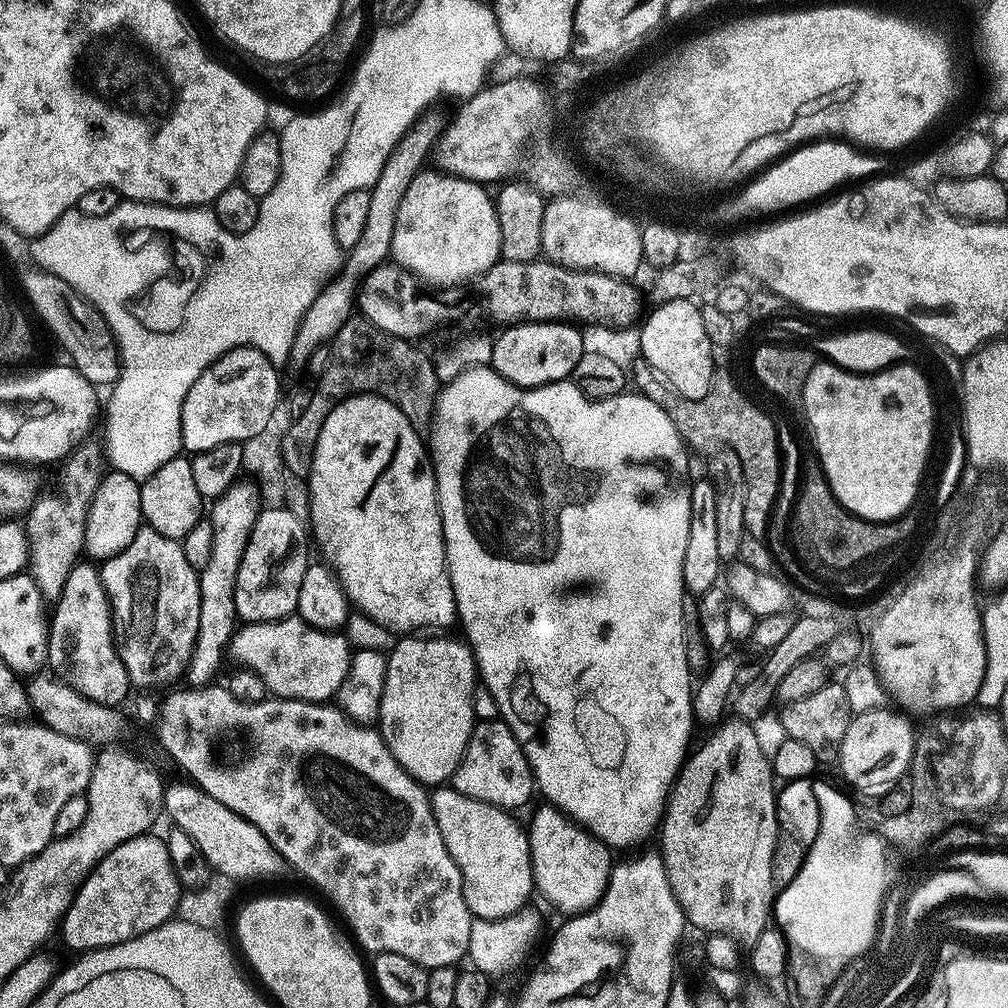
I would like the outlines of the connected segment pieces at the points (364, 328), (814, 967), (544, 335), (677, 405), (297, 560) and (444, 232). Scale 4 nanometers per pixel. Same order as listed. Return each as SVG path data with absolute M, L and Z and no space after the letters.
M354 314L331 341L332 354L328 357L325 369L332 372L332 368L352 368L352 374L360 377L356 379L356 384L352 384L352 388L348 388L348 393L340 392L340 396L328 404L328 411L334 410L348 396L364 393L382 395L414 418L409 422L416 431L427 431L433 418L428 410L435 410L430 400L437 398L432 392L439 392L440 383L431 355L424 354L416 347L415 343L384 332L364 316Z
M817 779L813 790L821 810L817 837L807 846L807 856L797 876L785 888L779 889L774 900L774 924L783 932L788 943L786 974L800 976L800 986L812 986L812 982L816 982L816 972L832 972L824 976L832 976L837 980L848 964L856 963L860 953L860 916L863 914L868 920L872 920L876 907L884 907L888 892L888 856L879 831L863 832L860 829L860 824L856 821L855 806L834 785Z
M525 322L505 327L499 337L493 339L493 358L490 367L502 378L519 388L537 388L543 384L556 384L559 380L567 380L572 375L574 366L578 366L578 358L586 351L581 329L572 322Z
M636 358L632 368L630 364L630 376L636 379L635 387L639 395L650 398L658 406L665 408L677 422L683 420L708 420L708 428L720 440L725 440L727 447L738 454L738 462L742 462L742 474L744 475L744 497L746 507L742 510L744 519L744 531L753 541L760 542L769 533L768 521L771 518L772 507L776 496L779 494L781 476L781 450L777 436L778 424L771 420L758 405L751 399L732 400L728 404L728 396L720 392L720 396L712 396L712 400L686 400L678 399L673 392L666 374L654 370L650 362L642 358Z
M265 507L261 511L238 566L234 602L241 621L261 624L267 620L282 620L296 612L302 574L306 574L310 563L308 544L310 548L305 521L296 518L288 508Z
M421 170L410 182L402 206L398 206L398 218L394 222L394 242L391 259L407 272L413 272L425 285L460 284L463 280L475 281L495 266L500 255L500 227L496 217L493 197L489 189L475 180L464 180L439 170Z

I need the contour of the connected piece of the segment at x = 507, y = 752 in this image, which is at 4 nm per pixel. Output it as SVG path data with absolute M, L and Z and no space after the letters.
M499 718L494 720L477 720L470 734L470 742L466 746L466 754L458 766L458 770L452 775L451 787L457 788L462 794L470 798L478 798L487 804L493 804L505 810L517 810L528 799L534 796L534 781L532 778L532 767L528 765L528 759L524 753L524 745L518 742L518 738L510 730L505 720Z

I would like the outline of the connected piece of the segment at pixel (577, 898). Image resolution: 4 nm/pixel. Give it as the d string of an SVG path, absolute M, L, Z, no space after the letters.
M543 807L533 814L532 825L526 828L528 857L532 859L532 882L535 891L539 895L541 892L558 911L572 914L577 911L576 904L591 906L602 898L608 885L608 875L612 873L613 853L607 844L565 816L560 809Z

